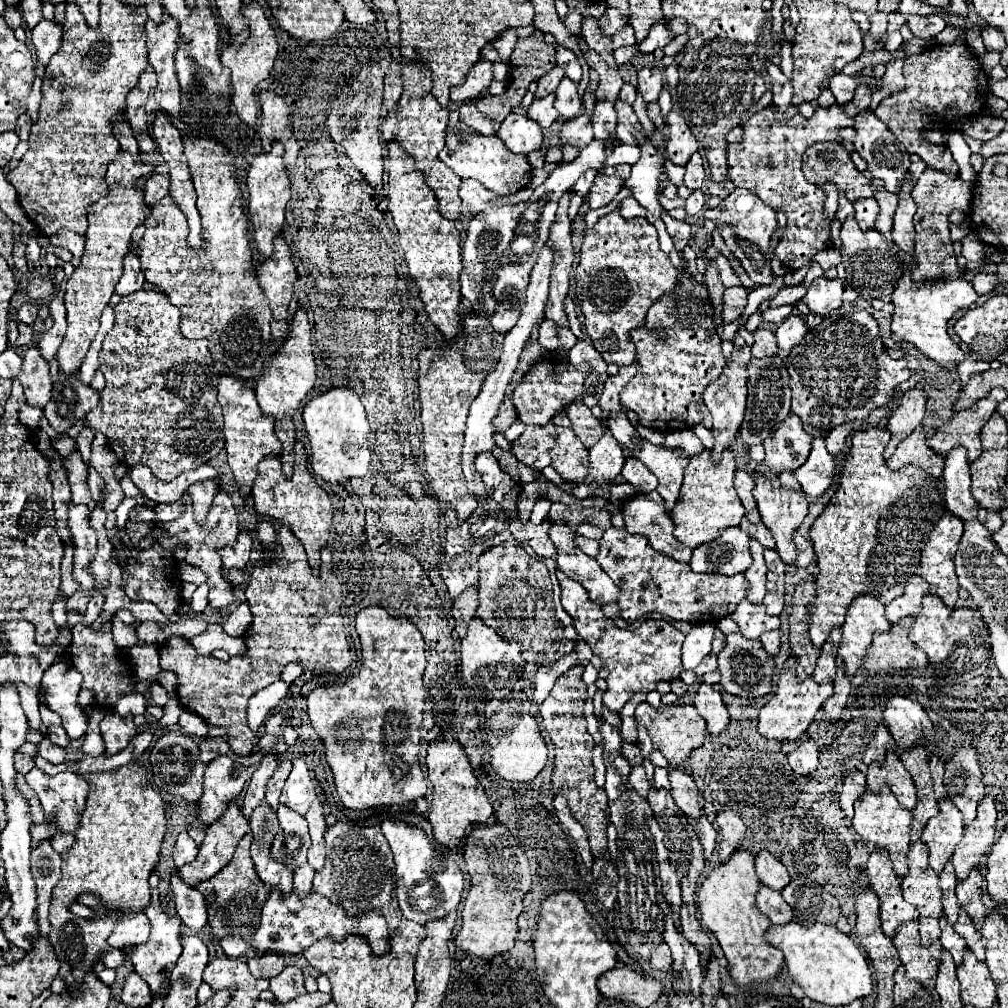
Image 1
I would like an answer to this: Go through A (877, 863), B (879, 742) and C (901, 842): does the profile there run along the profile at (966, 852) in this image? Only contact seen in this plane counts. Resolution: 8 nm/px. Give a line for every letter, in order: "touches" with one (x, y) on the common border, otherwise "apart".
A: apart
B: apart
C: apart

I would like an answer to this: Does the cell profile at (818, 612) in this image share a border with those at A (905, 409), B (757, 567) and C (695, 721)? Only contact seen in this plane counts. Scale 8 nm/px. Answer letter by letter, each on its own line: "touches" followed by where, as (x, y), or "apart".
A: touches (883, 451)
B: apart
C: apart

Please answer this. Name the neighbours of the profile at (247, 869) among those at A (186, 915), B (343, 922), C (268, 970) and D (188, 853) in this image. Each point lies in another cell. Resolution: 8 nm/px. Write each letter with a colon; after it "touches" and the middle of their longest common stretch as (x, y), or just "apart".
A: touches (207, 915)
B: touches (259, 915)
C: apart
D: apart

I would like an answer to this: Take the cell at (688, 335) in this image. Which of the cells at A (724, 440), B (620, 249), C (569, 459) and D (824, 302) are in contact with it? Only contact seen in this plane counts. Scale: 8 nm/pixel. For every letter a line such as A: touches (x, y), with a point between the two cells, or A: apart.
A: touches (703, 399)
B: touches (645, 317)
C: apart
D: apart

